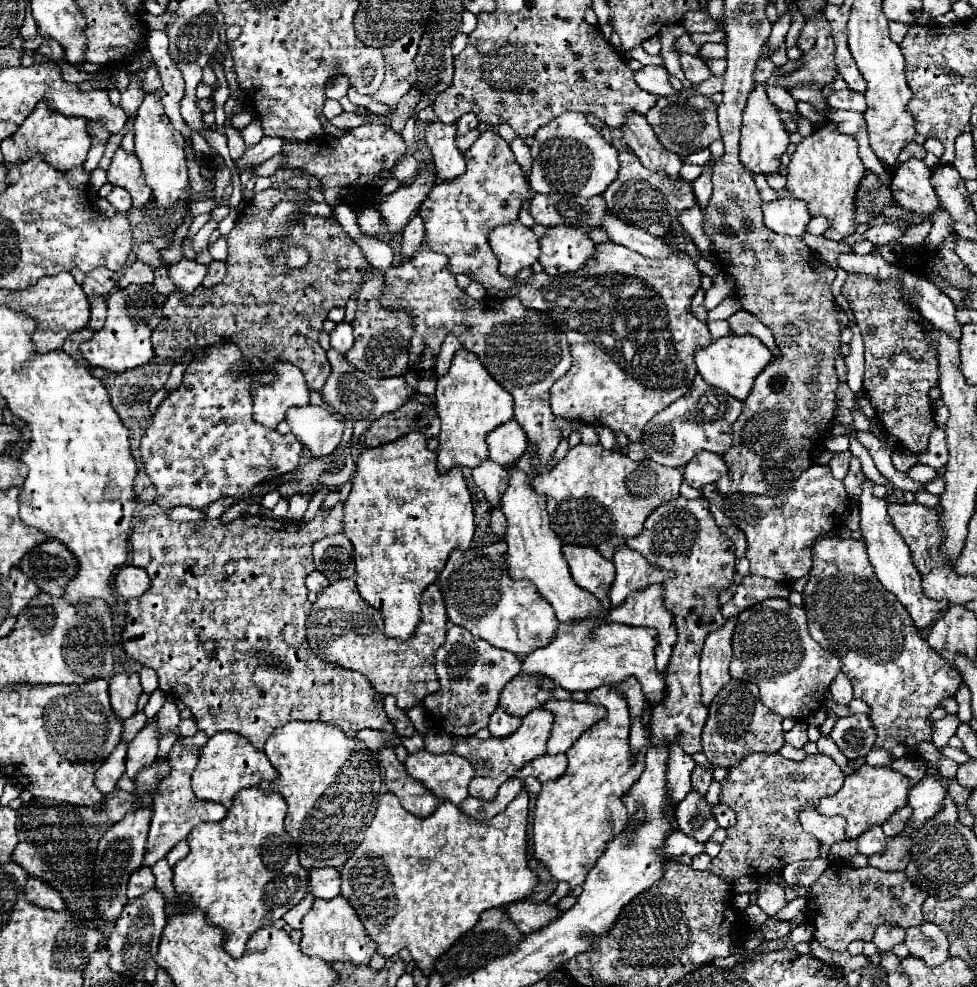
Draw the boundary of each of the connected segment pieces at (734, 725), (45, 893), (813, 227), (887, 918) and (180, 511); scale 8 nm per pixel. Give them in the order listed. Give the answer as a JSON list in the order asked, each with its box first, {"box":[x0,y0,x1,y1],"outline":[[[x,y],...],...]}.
[{"box":[702,682,784,768],"outline":[[[730,682],[722,692],[710,702],[708,722],[702,734],[702,748],[706,758],[714,766],[734,768],[734,764],[742,762],[742,756],[750,752],[770,752],[776,754],[784,746],[784,730],[782,730],[782,716],[770,712],[758,698],[758,688],[754,684],[742,686],[740,682]]]},{"box":[26,878,66,910],"outline":[[[28,878],[28,882],[26,882],[26,900],[34,906],[40,906],[40,908],[50,908],[50,910],[64,910],[66,908],[64,900],[60,898],[60,892],[36,878]]]},{"box":[806,216,828,234],"outline":[[[818,216],[818,218],[812,218],[812,220],[808,222],[806,232],[810,232],[810,234],[824,234],[826,228],[828,228],[828,220],[822,218],[822,216]]]},{"box":[808,866,928,952],"outline":[[[828,866],[816,884],[810,886],[808,896],[808,920],[814,924],[814,938],[832,952],[844,952],[850,942],[870,942],[876,926],[918,926],[922,924],[922,904],[928,898],[926,892],[910,884],[904,872],[882,872],[878,868],[848,868]]]},{"box":[166,506,203,522],"outline":[[[177,506],[166,510],[167,516],[171,520],[179,522],[200,522],[203,518],[203,513],[200,510],[191,509],[185,506]]]}]

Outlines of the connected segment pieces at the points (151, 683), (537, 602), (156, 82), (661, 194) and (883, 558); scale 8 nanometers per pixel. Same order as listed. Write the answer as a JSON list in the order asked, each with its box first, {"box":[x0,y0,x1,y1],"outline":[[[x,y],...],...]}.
[{"box":[140,668,158,694],"outline":[[[142,668],[140,670],[140,684],[142,684],[146,694],[152,694],[158,688],[158,676],[156,676],[156,672],[150,670],[150,668]]]},{"box":[438,540,560,658],"outline":[[[504,540],[484,548],[468,548],[466,552],[454,550],[438,578],[438,582],[442,582],[440,592],[452,624],[466,628],[470,634],[490,642],[496,648],[526,658],[540,646],[544,648],[556,636],[560,622],[550,604],[546,604],[546,600],[542,600],[530,584],[510,578],[504,556]]]},{"box":[142,64,162,94],"outline":[[[154,64],[148,70],[144,70],[144,78],[146,78],[146,80],[142,80],[142,82],[146,82],[144,92],[154,92],[154,94],[162,92],[162,82],[160,82],[160,76],[158,76],[158,70]]]},{"box":[602,152,696,236],"outline":[[[620,152],[618,160],[618,178],[602,194],[608,204],[608,212],[618,216],[622,222],[634,224],[654,236],[666,236],[666,232],[672,232],[672,226],[678,222],[678,216],[688,206],[692,208],[696,204],[692,184],[686,180],[674,180],[666,176],[666,172],[644,168],[638,156],[634,156],[632,152]]]},{"box":[860,480,950,630],"outline":[[[866,480],[862,486],[864,492],[860,496],[860,530],[862,530],[862,538],[866,542],[870,564],[874,566],[874,572],[876,572],[876,578],[880,580],[880,584],[884,588],[888,588],[902,602],[902,606],[906,606],[908,614],[914,620],[914,626],[918,630],[924,630],[924,628],[932,626],[932,622],[950,606],[950,602],[948,600],[934,602],[934,600],[924,596],[922,584],[920,584],[920,572],[916,570],[916,566],[912,562],[910,550],[908,550],[906,542],[902,540],[902,536],[894,530],[894,526],[888,520],[886,500],[872,496],[872,486],[874,484],[870,480]]]}]

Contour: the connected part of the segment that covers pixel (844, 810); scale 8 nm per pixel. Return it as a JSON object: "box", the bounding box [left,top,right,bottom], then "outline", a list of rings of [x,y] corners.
{"box":[818,764,910,838],"outline":[[[862,764],[860,770],[844,778],[844,786],[828,798],[820,800],[818,812],[824,816],[842,816],[846,818],[846,836],[858,838],[862,832],[866,832],[870,826],[884,824],[896,808],[904,808],[908,804],[908,792],[910,792],[910,778],[892,770],[890,766],[878,766],[872,768],[868,764]]]}

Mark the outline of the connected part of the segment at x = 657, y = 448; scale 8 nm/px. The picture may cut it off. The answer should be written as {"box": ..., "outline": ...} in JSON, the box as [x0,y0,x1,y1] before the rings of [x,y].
{"box":[642,376,742,466],"outline":[[[702,376],[694,378],[692,390],[688,390],[674,404],[658,412],[644,428],[642,448],[646,456],[662,466],[684,466],[698,450],[710,450],[724,454],[732,446],[732,424],[740,416],[742,402],[722,390],[712,390]]]}

